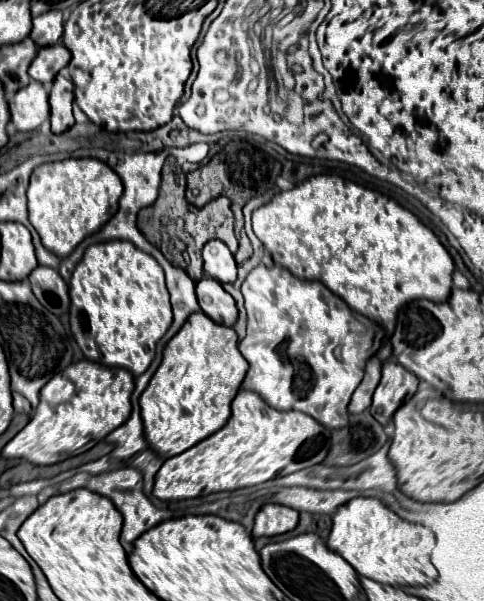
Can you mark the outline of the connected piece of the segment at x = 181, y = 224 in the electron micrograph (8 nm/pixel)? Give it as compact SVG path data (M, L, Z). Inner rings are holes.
M168 156L166 164L162 168L160 194L150 208L144 208L138 212L138 228L166 256L166 260L170 260L174 266L186 270L188 276L198 282L204 274L204 270L202 270L204 244L212 238L218 238L234 254L238 248L238 240L234 236L234 216L230 212L230 200L226 196L218 196L218 198L210 200L204 208L196 208L186 202L184 188L186 188L186 176L178 168L176 160L172 156Z

